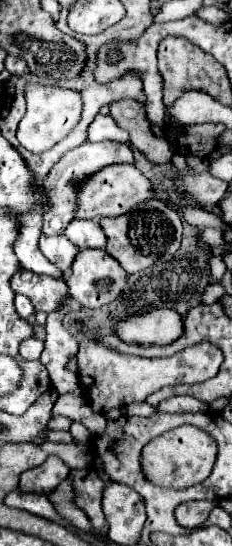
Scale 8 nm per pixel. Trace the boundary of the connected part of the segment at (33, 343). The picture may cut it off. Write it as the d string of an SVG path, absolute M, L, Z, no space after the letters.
M30 337L30 339L24 339L20 343L20 355L24 359L38 359L40 353L42 353L42 349L44 349L44 341L42 339Z

